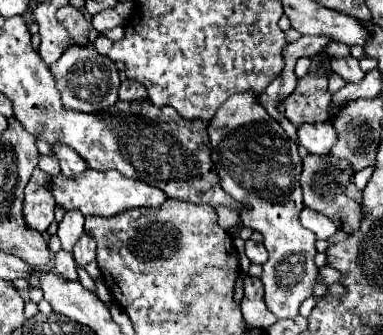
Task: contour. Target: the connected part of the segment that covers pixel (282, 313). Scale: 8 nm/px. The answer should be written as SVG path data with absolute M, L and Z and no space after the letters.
M241 93L229 97L209 125L209 137L215 145L213 163L221 177L221 187L237 201L253 205L241 213L243 225L259 231L269 251L269 261L263 265L261 281L265 287L267 309L277 319L289 319L299 315L299 305L313 295L315 285L323 283L321 269L315 265L315 233L299 223L303 209L299 173L301 157L297 143L265 113L253 93Z

